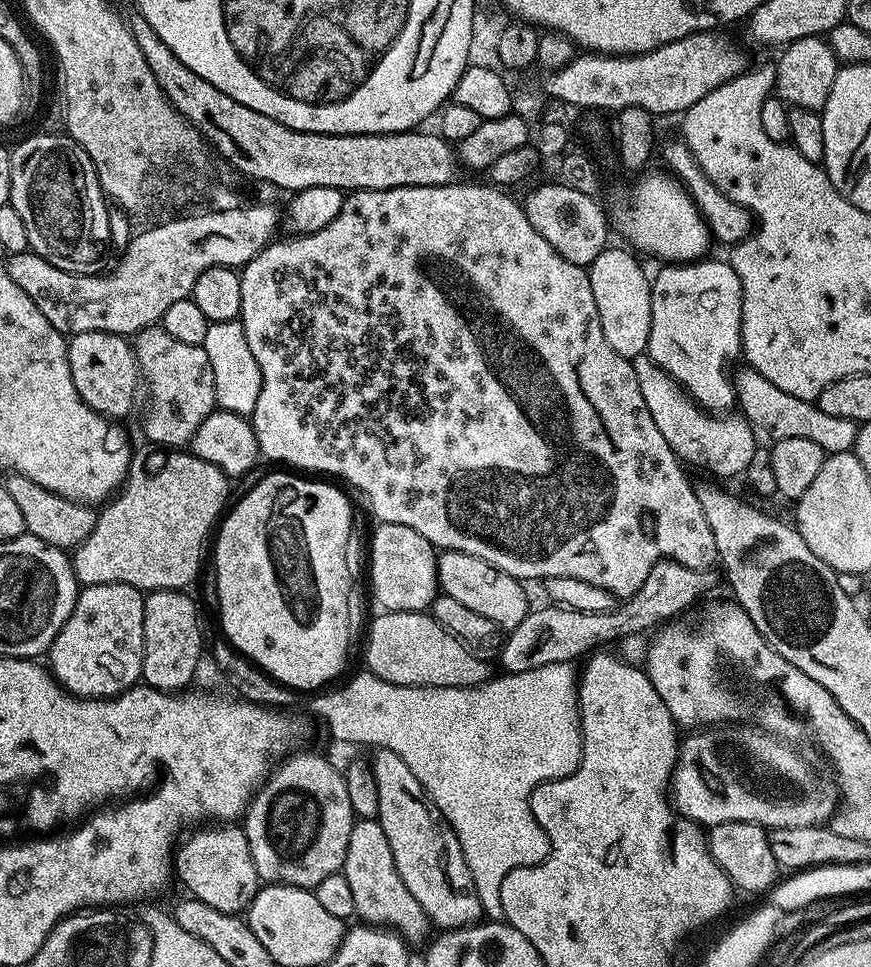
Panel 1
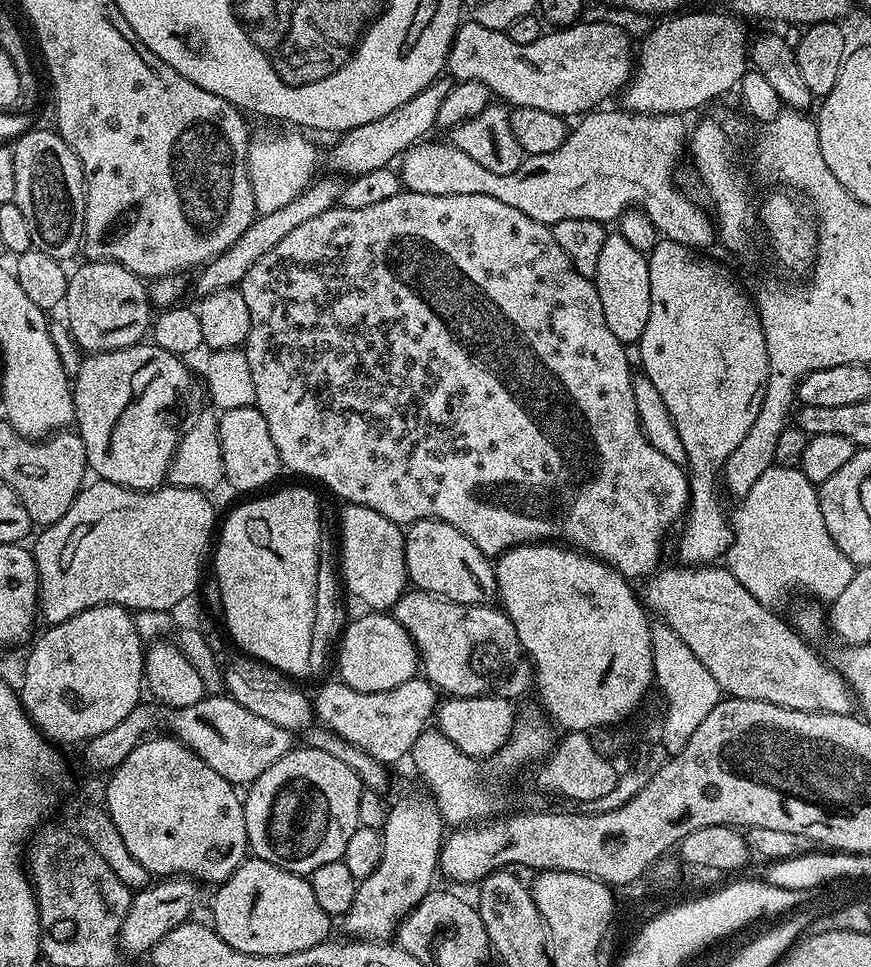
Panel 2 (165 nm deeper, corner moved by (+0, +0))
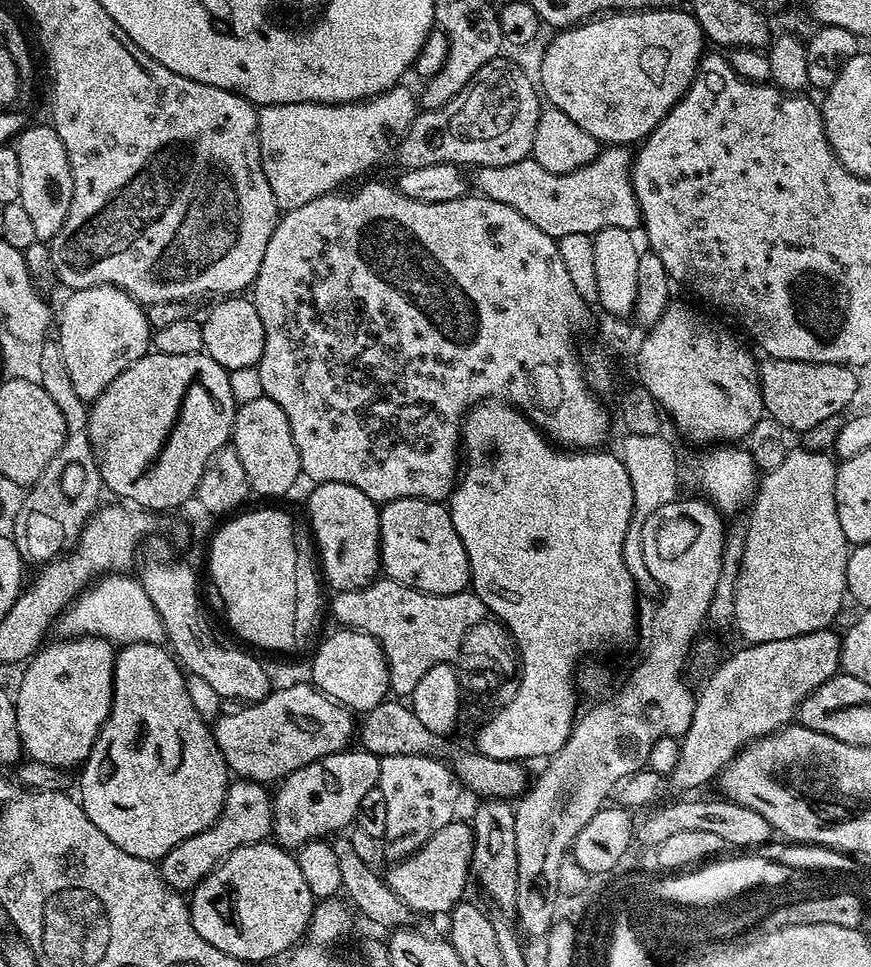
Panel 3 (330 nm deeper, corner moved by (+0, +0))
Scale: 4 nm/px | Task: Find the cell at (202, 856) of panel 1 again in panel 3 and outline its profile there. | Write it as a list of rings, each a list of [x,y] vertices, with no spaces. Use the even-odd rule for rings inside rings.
[[[128,642],[123,647],[125,648],[121,647],[116,653],[114,682],[112,683],[112,709],[106,722],[100,728],[99,734],[96,735],[92,749],[88,751],[87,760],[83,761],[81,768],[84,769],[80,772],[78,799],[85,814],[90,818],[90,822],[94,822],[94,826],[98,826],[98,830],[102,830],[102,834],[106,834],[106,838],[110,838],[110,842],[114,842],[114,846],[126,850],[126,854],[134,854],[134,858],[159,862],[171,848],[178,846],[178,842],[206,830],[215,822],[228,793],[230,773],[228,764],[222,758],[222,750],[218,750],[216,740],[212,736],[209,721],[204,720],[202,714],[198,714],[198,710],[194,710],[194,702],[190,702],[190,694],[186,690],[185,669],[177,663],[173,653],[160,644],[145,642]]]

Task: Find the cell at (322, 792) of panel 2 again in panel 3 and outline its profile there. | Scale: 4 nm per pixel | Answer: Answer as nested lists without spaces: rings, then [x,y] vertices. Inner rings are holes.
[[[345,750],[325,756],[320,768],[301,766],[279,781],[272,799],[272,831],[275,843],[285,850],[301,848],[307,840],[331,837],[347,829],[371,788],[380,779],[380,757],[365,750]]]

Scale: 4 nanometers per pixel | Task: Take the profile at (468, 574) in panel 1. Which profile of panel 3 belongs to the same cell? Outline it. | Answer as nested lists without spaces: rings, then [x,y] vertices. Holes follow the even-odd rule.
[[[421,496],[389,500],[380,508],[380,566],[387,579],[439,596],[465,591],[472,578],[466,546],[462,546],[447,507],[435,500],[423,500]]]

